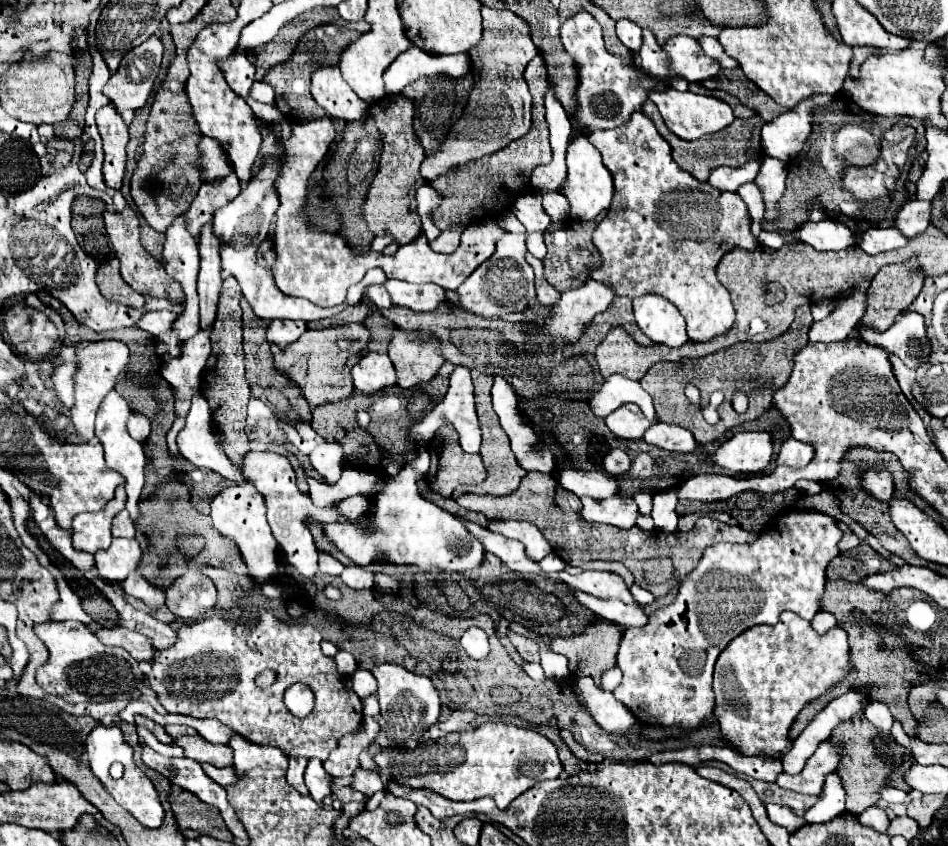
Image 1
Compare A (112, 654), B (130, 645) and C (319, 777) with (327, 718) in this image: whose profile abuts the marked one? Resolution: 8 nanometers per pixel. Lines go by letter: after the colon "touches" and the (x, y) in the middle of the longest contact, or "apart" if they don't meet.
A: touches (145, 678)
B: touches (153, 659)
C: touches (316, 757)

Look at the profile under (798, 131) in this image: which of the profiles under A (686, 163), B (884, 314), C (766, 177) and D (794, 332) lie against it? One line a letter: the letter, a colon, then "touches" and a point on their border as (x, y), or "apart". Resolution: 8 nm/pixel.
A: touches (760, 138)
B: apart
C: touches (775, 157)
D: apart

